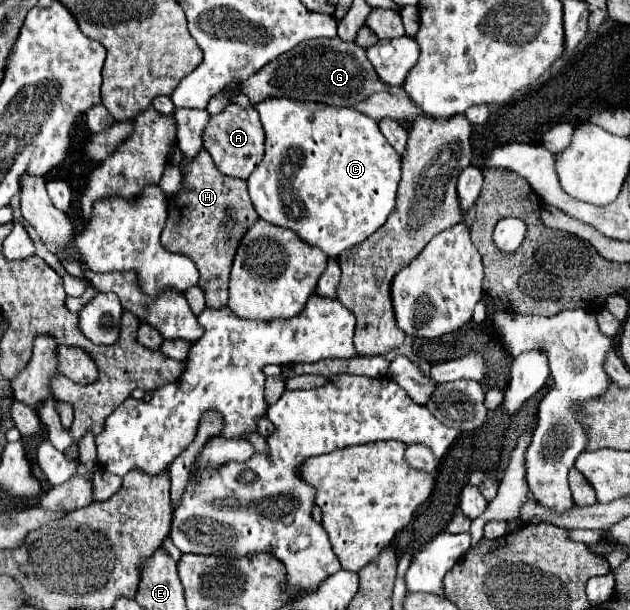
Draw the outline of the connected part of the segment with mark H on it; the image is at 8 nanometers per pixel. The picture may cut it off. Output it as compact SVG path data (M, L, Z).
M200 151L198 157L182 169L182 189L178 195L170 197L168 205L168 221L162 231L162 245L172 251L186 255L194 261L200 281L198 287L204 291L206 307L208 309L220 309L226 307L228 301L228 277L232 259L236 255L240 235L246 233L246 229L258 219L246 181L232 179L222 175L214 163L208 151Z

